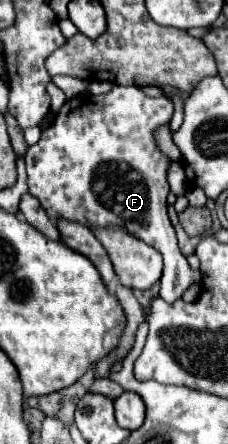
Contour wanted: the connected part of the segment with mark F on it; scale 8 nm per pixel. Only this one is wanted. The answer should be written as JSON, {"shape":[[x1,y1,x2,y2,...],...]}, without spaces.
{"shape":[[114,86,108,94,100,94,100,96,94,96,94,94,86,92,86,94,76,96,76,98,66,100,66,104,64,104,64,106,60,108,60,112,54,116,52,124,42,132,40,140,38,140,34,146,30,146,28,152,26,152,26,156,24,156,24,160,26,160,26,170,28,170,28,188,30,188,30,194,40,200,42,208,46,210,46,214,48,214,52,220,64,218,64,220,68,220,68,222,78,222,78,224,82,224,82,226,86,226,86,228,114,228,114,226,118,228,118,226,122,226,122,228,126,228,132,236,144,240,146,244,150,244,152,248,156,248,156,250,162,254,162,258,164,258,164,278,160,280,160,298,166,300,168,304,174,304,176,300,180,300,182,294,184,294,184,290,186,290,192,282,200,282,200,278,202,278,200,272,190,272,190,266,186,264,184,254,178,250,176,232,174,232,174,226,172,226,172,222,170,222,170,218,168,218,166,196,168,196,168,192,170,192,170,184,168,184,170,158,160,152,160,148,158,148,158,144,156,144,156,130,158,130,160,126,166,126,166,124,170,122,172,112,174,112,174,104,172,104,166,96,162,96,162,98,150,98,150,96,146,96,138,86]]}

